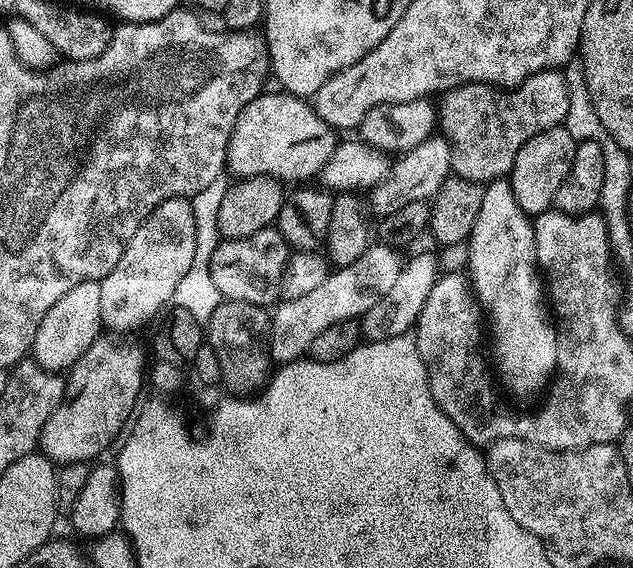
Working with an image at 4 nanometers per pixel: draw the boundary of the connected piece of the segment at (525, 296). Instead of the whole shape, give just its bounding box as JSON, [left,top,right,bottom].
[468,177,560,395]

